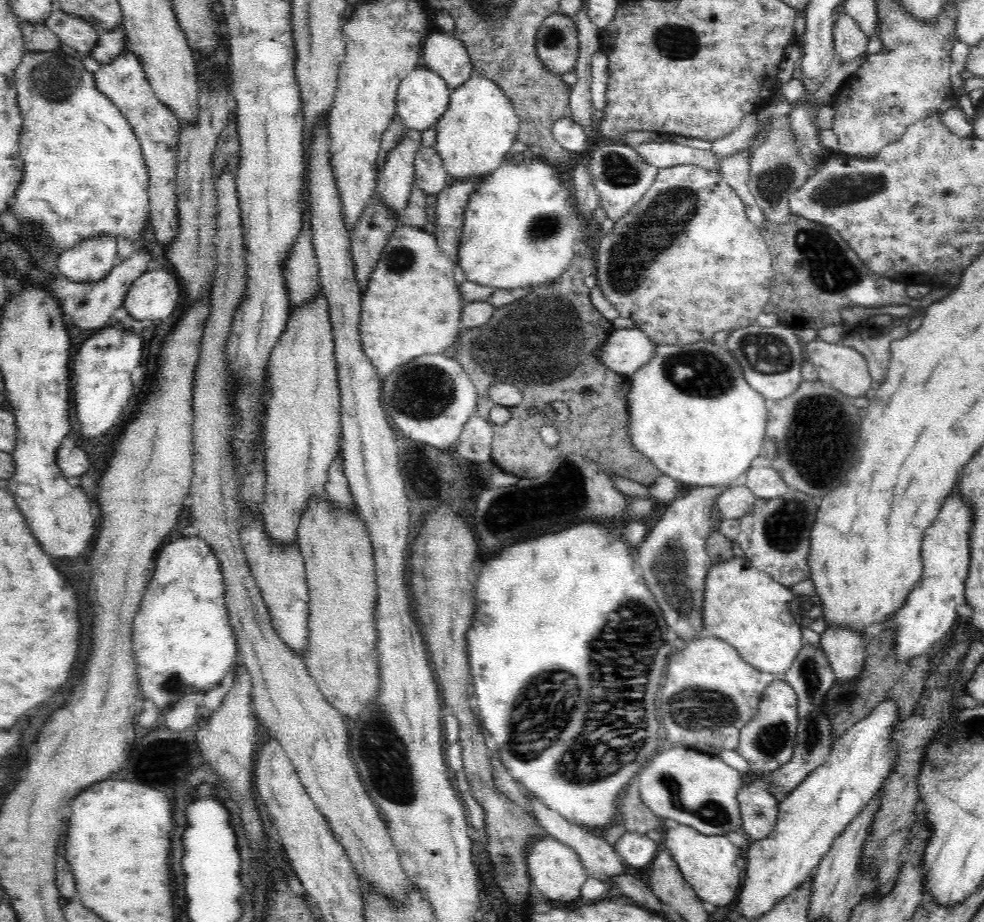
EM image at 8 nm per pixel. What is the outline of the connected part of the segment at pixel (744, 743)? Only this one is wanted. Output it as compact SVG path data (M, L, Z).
M781 676L762 692L758 714L739 730L736 752L750 765L750 772L758 777L768 775L792 760L799 727L798 701L795 690Z

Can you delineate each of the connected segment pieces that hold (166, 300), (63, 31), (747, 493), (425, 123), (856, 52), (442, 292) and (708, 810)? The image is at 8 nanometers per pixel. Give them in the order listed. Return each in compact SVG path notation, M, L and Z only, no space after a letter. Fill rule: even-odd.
M160 266L147 270L134 280L123 307L138 321L165 320L179 312L182 301L182 285L178 277Z
M64 10L52 11L44 23L62 44L84 55L96 46L101 33L94 24Z
M743 482L728 486L718 498L716 506L722 518L742 518L752 512L757 496Z
M418 66L405 76L397 92L397 116L408 129L418 131L435 126L451 96L447 82L426 66Z
M839 12L834 26L834 50L837 64L843 64L858 58L867 52L868 38L858 23L849 14Z
M398 225L376 264L367 292L361 298L360 341L365 356L372 361L382 378L395 372L402 364L425 355L448 353L462 331L461 315L464 301L454 281L456 264L448 261L437 245L435 235L416 226Z
M670 748L650 760L638 774L640 799L656 816L672 818L676 824L694 828L707 836L722 836L742 827L738 792L742 790L742 774L724 764L718 755L694 749Z

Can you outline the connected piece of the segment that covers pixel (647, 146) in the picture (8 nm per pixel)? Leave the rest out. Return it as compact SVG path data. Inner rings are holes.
M671 141L647 142L632 146L642 158L659 169L670 168L682 164L692 164L706 170L719 171L722 159L714 152L680 145Z

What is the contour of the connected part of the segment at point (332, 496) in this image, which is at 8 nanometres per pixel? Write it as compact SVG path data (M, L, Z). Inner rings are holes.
M341 452L335 456L329 466L328 480L325 484L325 497L341 510L350 510L355 506L348 479L344 475L344 457L342 457Z

